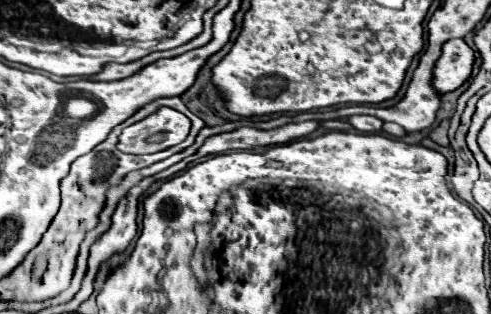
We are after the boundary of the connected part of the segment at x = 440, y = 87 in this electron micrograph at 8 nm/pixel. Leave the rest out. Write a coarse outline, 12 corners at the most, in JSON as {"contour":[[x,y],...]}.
{"contour":[[451,39],[433,69],[439,93],[461,87],[475,63],[463,39]]}

